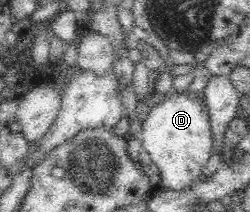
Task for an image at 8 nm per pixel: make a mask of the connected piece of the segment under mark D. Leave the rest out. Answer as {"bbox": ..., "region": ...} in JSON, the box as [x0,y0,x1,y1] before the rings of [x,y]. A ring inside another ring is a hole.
{"bbox":[142,94,212,191],"region":[[[169,94],[165,102],[157,104],[155,108],[147,114],[146,120],[142,123],[142,146],[149,153],[151,162],[155,163],[159,173],[155,178],[159,188],[168,188],[169,191],[187,191],[191,190],[197,183],[201,182],[199,176],[202,174],[203,166],[209,162],[212,152],[212,128],[210,125],[210,116],[205,106],[197,102],[197,96],[187,96],[187,94]]]}

